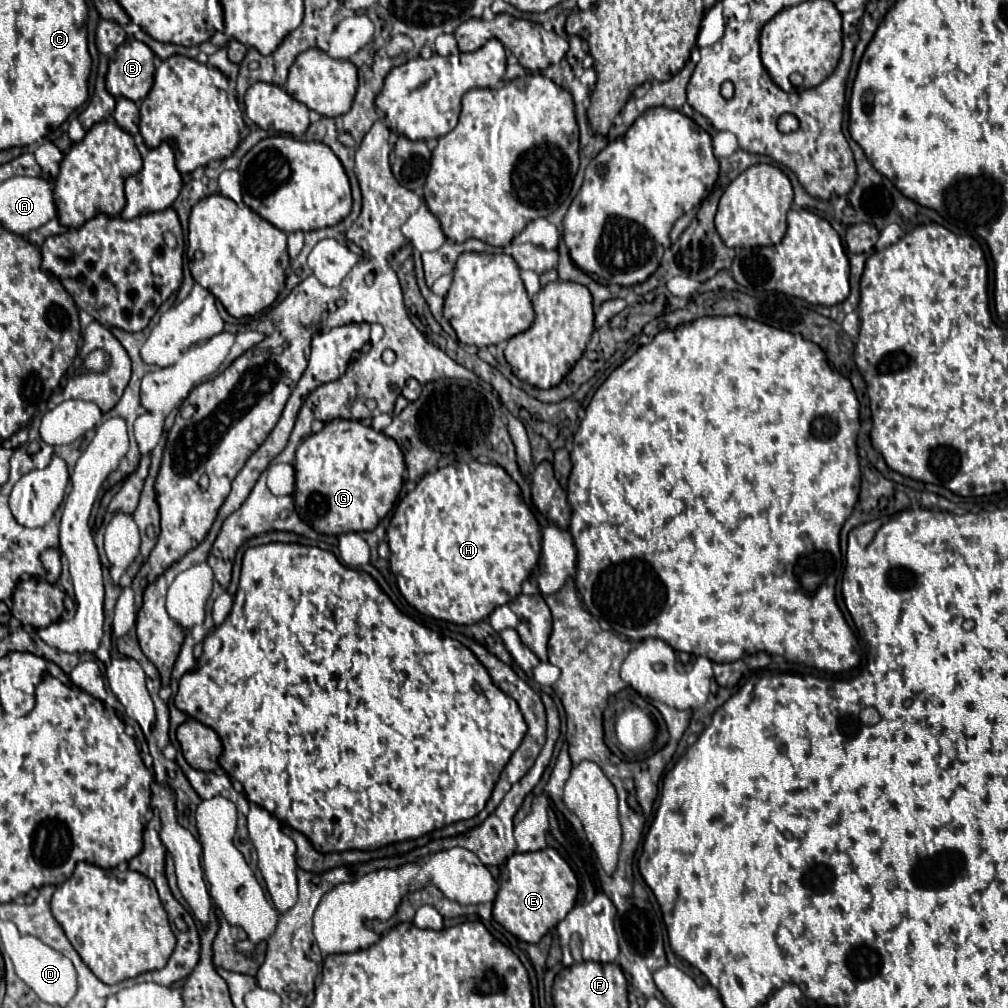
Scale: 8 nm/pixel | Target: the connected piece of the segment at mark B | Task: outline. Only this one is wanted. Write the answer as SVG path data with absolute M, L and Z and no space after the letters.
M131 39L109 59L107 91L115 99L125 97L137 103L149 93L153 85L153 73L155 53L145 43Z

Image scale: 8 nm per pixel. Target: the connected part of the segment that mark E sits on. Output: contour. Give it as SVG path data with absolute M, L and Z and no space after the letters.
M548 847L535 853L513 853L501 873L493 917L521 941L539 943L573 909L578 892L577 877L557 850Z

